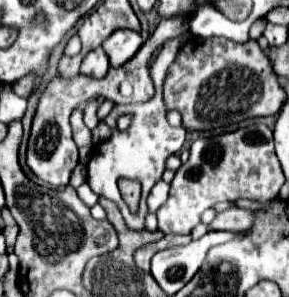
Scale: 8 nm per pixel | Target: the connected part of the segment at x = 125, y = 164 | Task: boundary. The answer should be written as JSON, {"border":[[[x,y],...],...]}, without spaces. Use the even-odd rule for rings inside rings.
{"border":[[[174,38],[174,40],[168,40],[162,50],[154,56],[152,64],[150,64],[150,76],[152,76],[152,82],[154,82],[154,96],[152,100],[148,102],[140,102],[140,104],[132,104],[132,106],[114,106],[112,112],[104,118],[104,122],[112,128],[112,138],[106,140],[106,142],[100,142],[98,146],[94,146],[92,150],[92,156],[90,156],[89,161],[86,165],[87,168],[87,183],[90,184],[90,188],[96,192],[96,194],[102,194],[110,200],[114,200],[124,216],[124,222],[128,228],[132,230],[144,230],[144,220],[146,220],[146,196],[148,192],[152,190],[152,186],[162,178],[164,174],[164,164],[166,164],[166,158],[170,154],[176,154],[182,146],[186,139],[186,129],[182,128],[172,128],[166,120],[166,112],[168,108],[164,106],[162,102],[162,84],[164,84],[164,78],[166,78],[166,70],[168,66],[174,62],[176,58],[176,52],[182,48],[182,42],[184,38]],[[120,114],[134,114],[134,120],[130,124],[128,130],[120,132],[116,130],[116,120]],[[118,176],[124,176],[124,178],[130,178],[130,180],[138,180],[142,184],[142,198],[140,198],[140,210],[138,214],[130,214],[126,202],[122,200],[120,192],[116,190],[116,180]]]}

